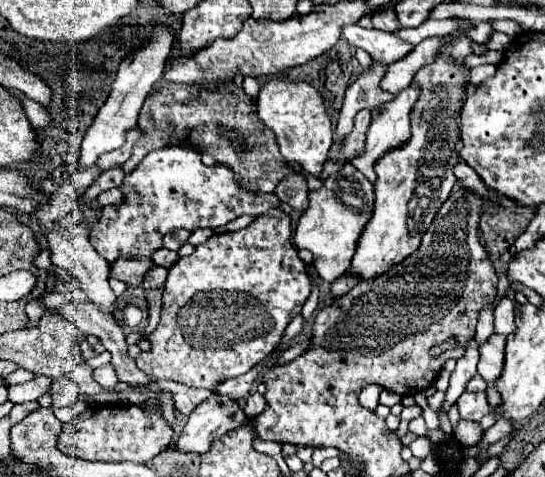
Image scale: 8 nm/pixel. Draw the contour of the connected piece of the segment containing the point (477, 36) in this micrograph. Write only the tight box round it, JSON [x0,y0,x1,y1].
[468,22,492,44]

